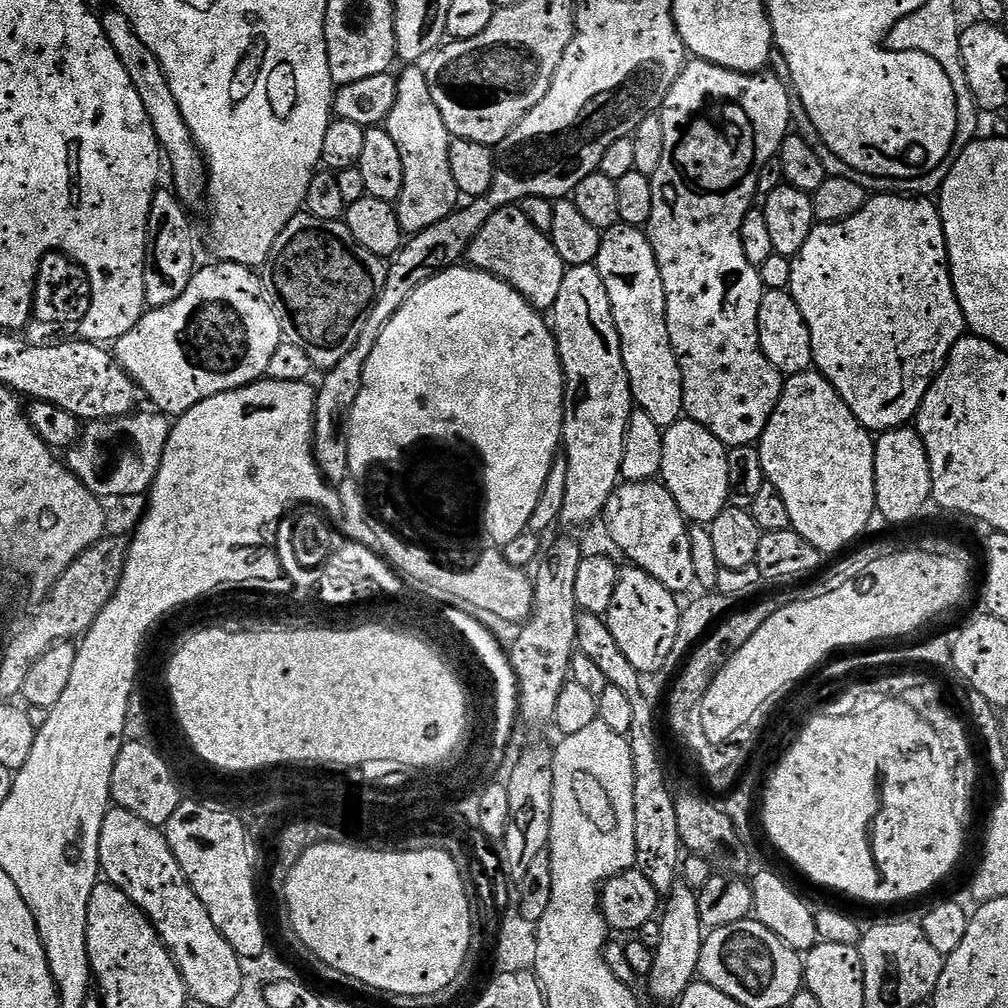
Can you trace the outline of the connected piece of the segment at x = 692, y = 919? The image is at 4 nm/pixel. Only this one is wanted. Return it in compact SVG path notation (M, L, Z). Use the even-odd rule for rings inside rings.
M677 882L674 884L666 903L663 905L662 915L659 917L661 938L658 941L658 946L654 950L656 954L654 966L650 970L648 977L646 977L648 992L656 1000L679 1001L682 993L697 979L696 971L700 968L700 955L704 952L704 935L706 935L706 932L700 922L696 898L697 893L693 889L689 888L683 882Z

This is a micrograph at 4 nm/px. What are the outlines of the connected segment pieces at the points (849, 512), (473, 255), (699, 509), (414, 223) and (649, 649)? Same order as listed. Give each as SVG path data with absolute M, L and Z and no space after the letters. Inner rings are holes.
M809 370L784 380L784 389L776 404L770 422L758 441L762 470L767 483L773 484L786 501L792 531L802 534L822 554L840 552L852 544L868 528L872 516L877 515L874 494L874 443L873 433L854 418L850 406L834 390L834 386L820 372Z
M509 206L498 209L478 230L474 242L470 242L466 260L471 267L489 272L506 282L518 294L522 294L532 307L537 310L551 310L558 298L558 289L562 286L562 278L566 266L562 258L558 258L558 250L554 250L552 237L538 230L530 218L526 218L523 207Z
M682 418L664 429L662 470L659 479L678 502L678 510L693 525L709 525L722 510L729 507L730 473L726 466L728 448L706 426L696 420Z
M408 66L403 70L404 73L396 76L396 101L386 127L390 138L394 138L394 146L398 146L398 154L402 154L404 171L402 194L394 205L396 217L401 232L415 234L426 230L426 226L434 226L434 222L442 222L442 218L455 212L462 197L454 182L454 174L450 174L453 137L448 135L448 127L446 122L442 122L438 106L434 106L428 73L420 66Z
M635 566L620 568L620 577L614 586L614 599L606 617L610 634L618 641L618 647L630 666L642 674L665 671L670 650L674 650L674 638L678 638L678 622L682 604L677 593L658 582L646 570Z

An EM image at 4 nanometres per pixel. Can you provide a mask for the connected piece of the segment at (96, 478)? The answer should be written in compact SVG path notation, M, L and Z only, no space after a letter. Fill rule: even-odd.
M140 411L85 423L76 443L67 449L68 468L95 496L145 495L156 480L173 421L163 412Z

